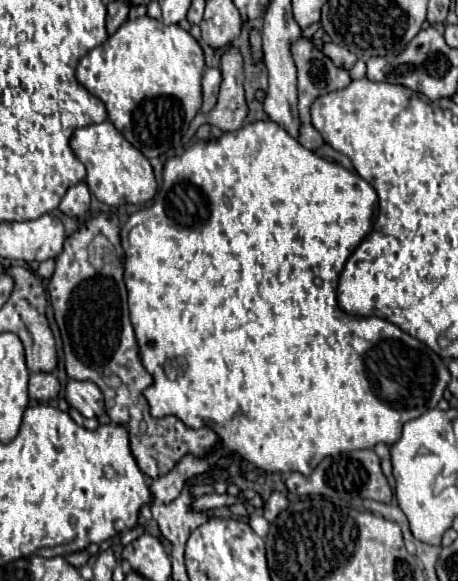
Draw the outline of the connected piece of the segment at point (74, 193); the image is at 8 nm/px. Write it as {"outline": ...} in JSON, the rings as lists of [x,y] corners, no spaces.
{"outline":[[[81,181],[67,189],[65,197],[59,203],[59,211],[69,217],[81,217],[89,211],[89,203],[91,203],[91,195],[89,195],[87,183]]]}

